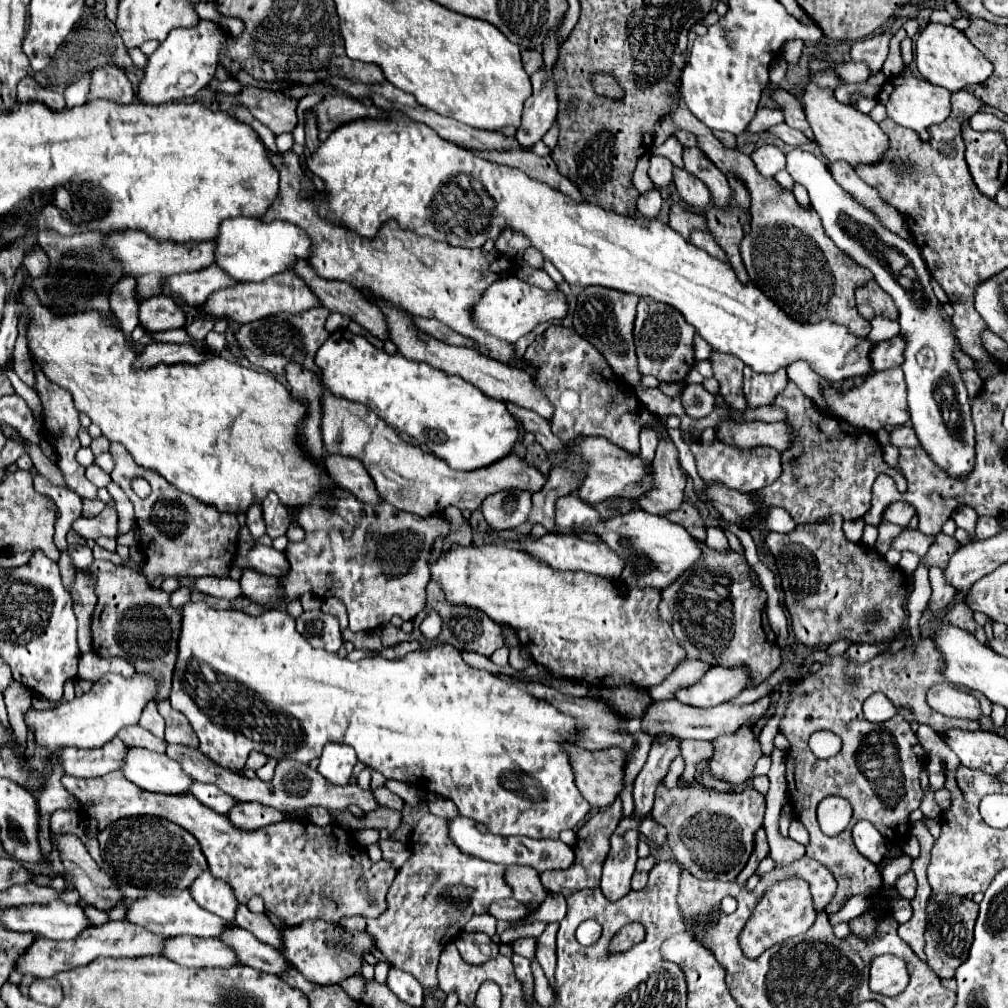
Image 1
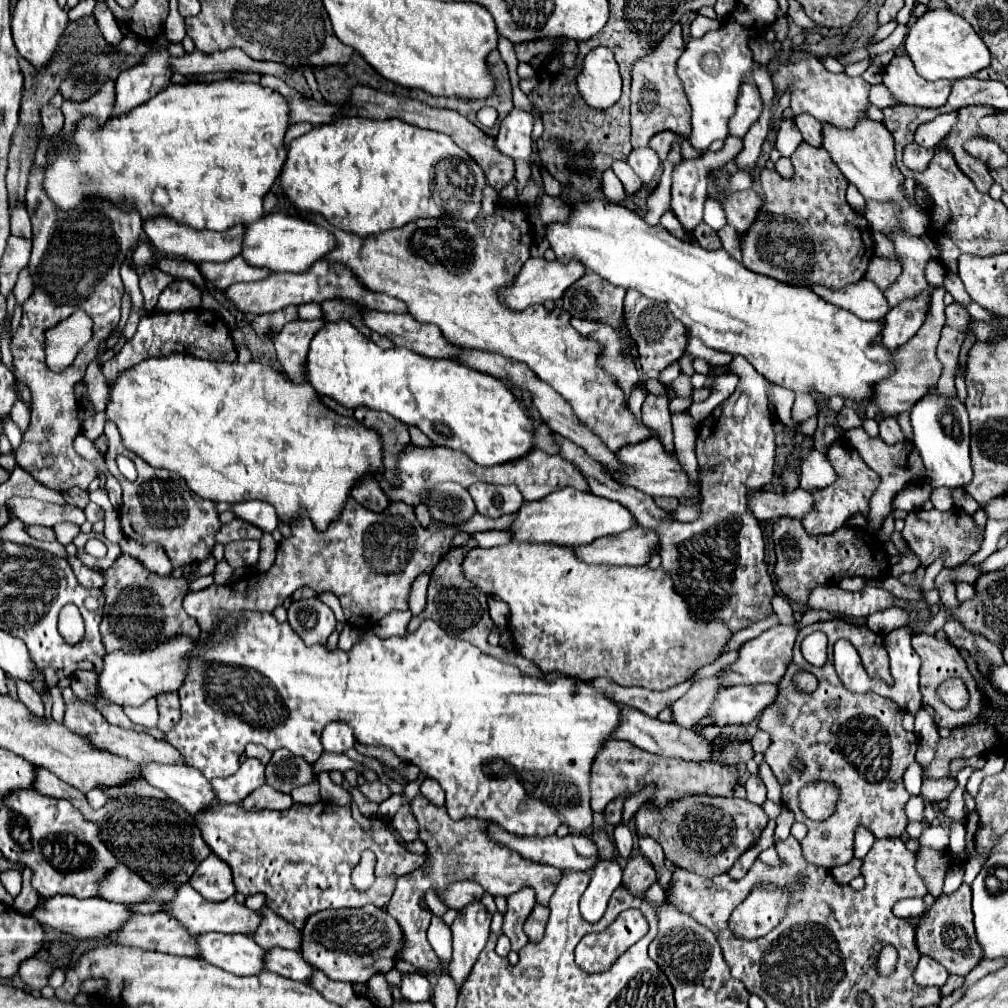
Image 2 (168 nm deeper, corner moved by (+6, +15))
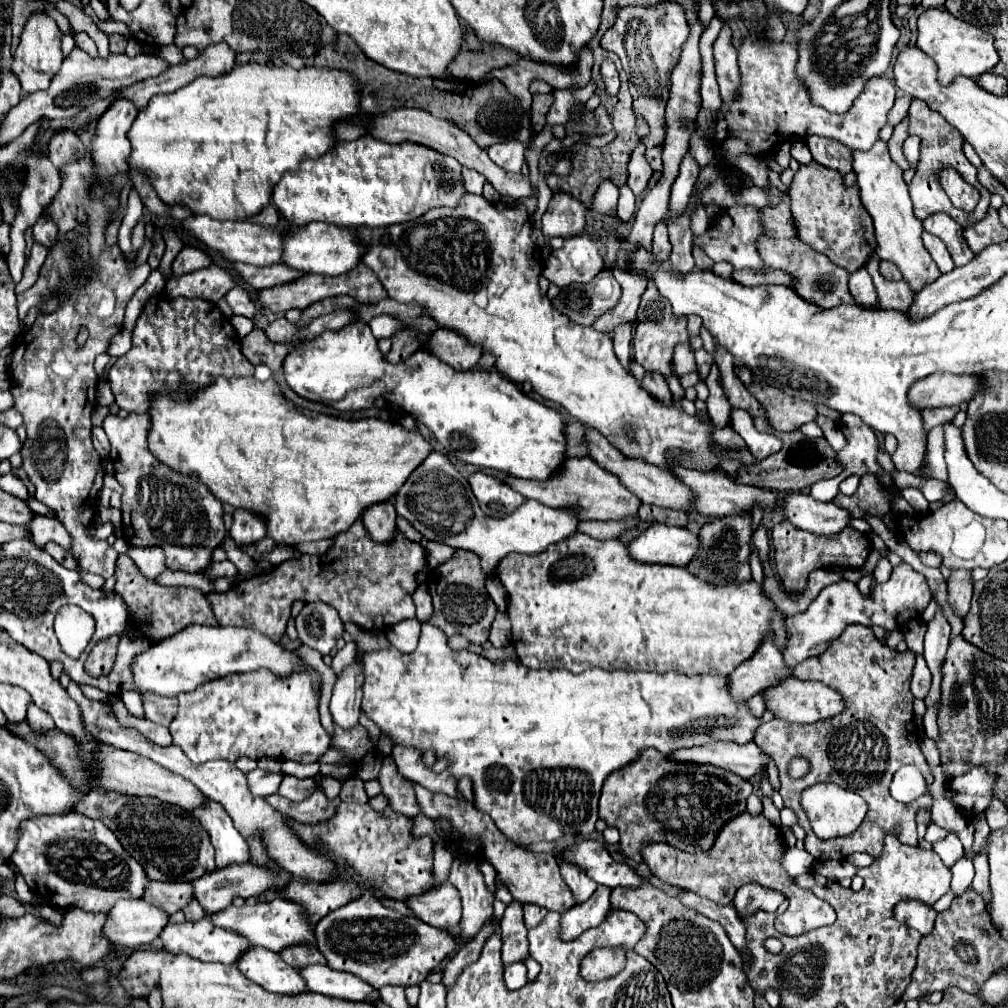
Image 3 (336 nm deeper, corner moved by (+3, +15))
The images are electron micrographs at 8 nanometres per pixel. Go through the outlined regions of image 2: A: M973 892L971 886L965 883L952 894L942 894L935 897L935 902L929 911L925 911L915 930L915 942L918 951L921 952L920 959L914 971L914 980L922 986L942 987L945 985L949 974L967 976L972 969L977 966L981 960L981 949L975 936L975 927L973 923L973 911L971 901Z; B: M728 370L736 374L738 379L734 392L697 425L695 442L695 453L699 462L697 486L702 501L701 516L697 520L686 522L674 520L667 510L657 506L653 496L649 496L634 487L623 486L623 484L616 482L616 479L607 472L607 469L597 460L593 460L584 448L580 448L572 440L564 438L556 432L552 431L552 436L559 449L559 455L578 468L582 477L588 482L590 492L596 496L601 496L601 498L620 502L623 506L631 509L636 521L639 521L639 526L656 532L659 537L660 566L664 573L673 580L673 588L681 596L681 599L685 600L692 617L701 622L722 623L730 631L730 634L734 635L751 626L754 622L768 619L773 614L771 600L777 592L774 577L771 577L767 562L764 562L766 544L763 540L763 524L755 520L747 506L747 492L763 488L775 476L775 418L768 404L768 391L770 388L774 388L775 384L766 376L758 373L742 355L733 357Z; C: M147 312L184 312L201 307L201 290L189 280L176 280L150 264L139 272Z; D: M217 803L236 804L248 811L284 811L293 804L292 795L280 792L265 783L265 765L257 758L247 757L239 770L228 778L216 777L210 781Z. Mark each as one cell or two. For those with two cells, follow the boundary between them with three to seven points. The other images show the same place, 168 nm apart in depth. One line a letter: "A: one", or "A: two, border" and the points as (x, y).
A: two, border (921, 954), (925, 953), (935, 959), (949, 973)
B: one
C: two, border (175, 279), (159, 294), (154, 306), (155, 310)
D: two, border (265, 783), (250, 793), (236, 802)

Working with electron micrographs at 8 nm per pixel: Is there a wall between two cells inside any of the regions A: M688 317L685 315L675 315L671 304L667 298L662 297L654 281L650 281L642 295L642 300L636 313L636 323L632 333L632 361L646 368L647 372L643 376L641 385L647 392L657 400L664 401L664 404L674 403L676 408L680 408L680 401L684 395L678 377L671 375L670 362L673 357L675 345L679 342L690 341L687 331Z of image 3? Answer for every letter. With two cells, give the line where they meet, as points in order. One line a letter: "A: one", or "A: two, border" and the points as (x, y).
A: two, border (647, 371), (653, 369), (664, 377), (674, 402)

